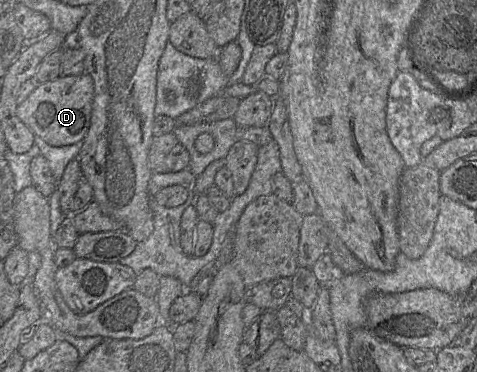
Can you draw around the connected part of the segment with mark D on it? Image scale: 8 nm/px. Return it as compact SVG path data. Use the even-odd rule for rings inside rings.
M84 72L80 75L59 76L37 84L34 91L17 106L17 117L47 144L55 147L82 142L91 120L94 81Z

